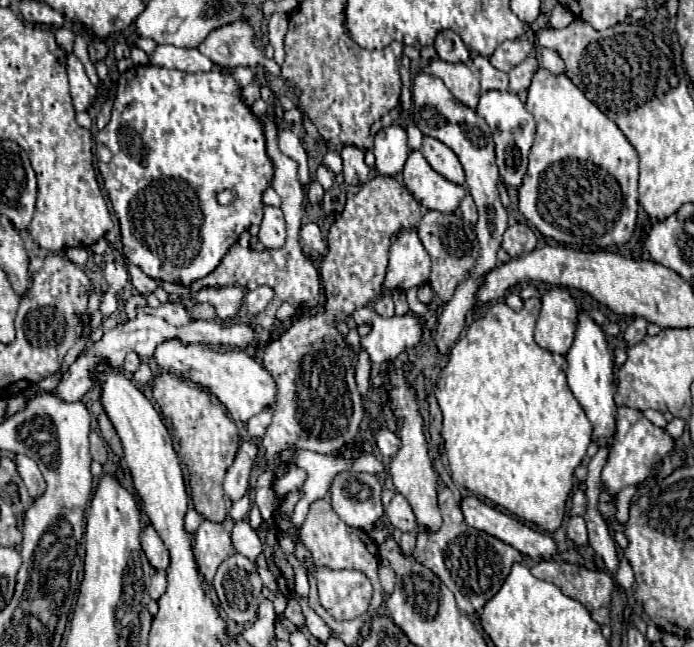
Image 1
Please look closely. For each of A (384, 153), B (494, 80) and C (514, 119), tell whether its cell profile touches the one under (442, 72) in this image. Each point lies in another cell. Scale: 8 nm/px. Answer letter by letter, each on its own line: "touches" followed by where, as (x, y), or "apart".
A: apart
B: touches (474, 76)
C: touches (478, 101)

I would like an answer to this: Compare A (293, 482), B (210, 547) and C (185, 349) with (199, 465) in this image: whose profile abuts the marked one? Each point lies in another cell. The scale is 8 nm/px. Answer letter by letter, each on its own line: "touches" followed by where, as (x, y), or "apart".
A: apart
B: touches (213, 521)
C: touches (179, 377)

